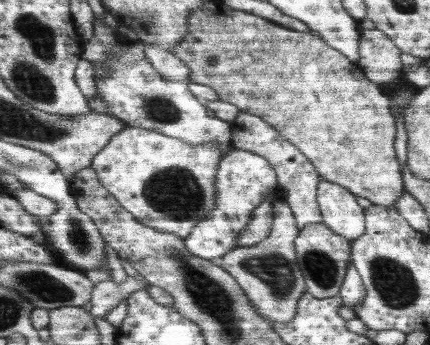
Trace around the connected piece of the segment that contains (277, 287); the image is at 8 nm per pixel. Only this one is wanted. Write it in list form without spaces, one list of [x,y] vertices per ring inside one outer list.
[[[285,199],[273,202],[272,214],[274,222],[267,238],[255,245],[233,248],[218,263],[235,280],[259,316],[269,319],[271,324],[287,324],[295,314],[296,302],[307,289],[295,255],[294,241],[299,229]]]

